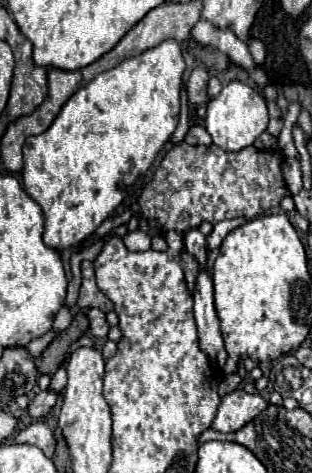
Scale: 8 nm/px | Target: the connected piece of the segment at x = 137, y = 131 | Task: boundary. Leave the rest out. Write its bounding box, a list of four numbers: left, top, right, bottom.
[22,40,184,250]

